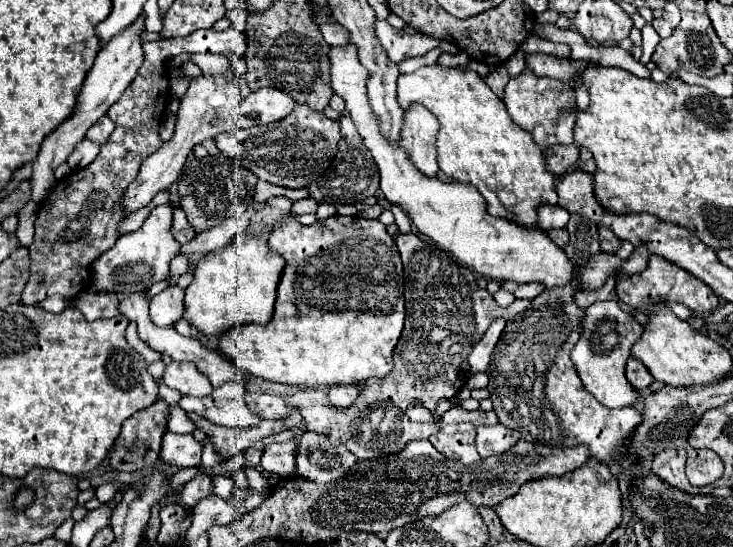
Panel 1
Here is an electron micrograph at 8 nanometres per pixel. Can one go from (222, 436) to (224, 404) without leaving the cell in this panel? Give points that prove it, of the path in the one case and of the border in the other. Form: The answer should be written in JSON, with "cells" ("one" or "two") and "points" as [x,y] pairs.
{"cells":"two","points":[[188,412],[197,413],[216,425],[236,429],[259,426],[261,420]]}

